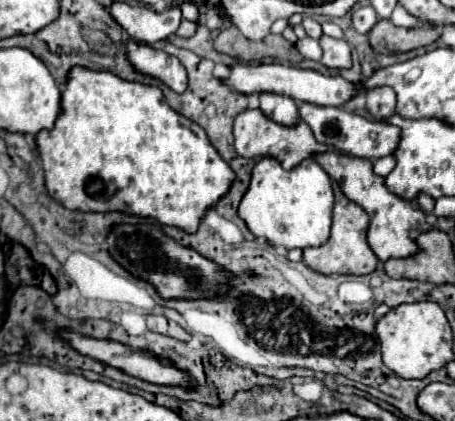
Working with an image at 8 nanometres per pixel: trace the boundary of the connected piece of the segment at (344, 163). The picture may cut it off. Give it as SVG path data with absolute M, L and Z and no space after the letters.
M325 152L321 156L315 156L315 160L329 172L331 178L335 178L345 192L345 196L359 204L369 214L369 230L367 240L371 250L379 256L381 262L387 262L389 258L407 258L419 252L417 236L431 230L433 226L427 222L425 212L415 208L411 202L391 194L385 186L383 176L377 176L373 172L373 160L371 158L355 158L341 152Z

